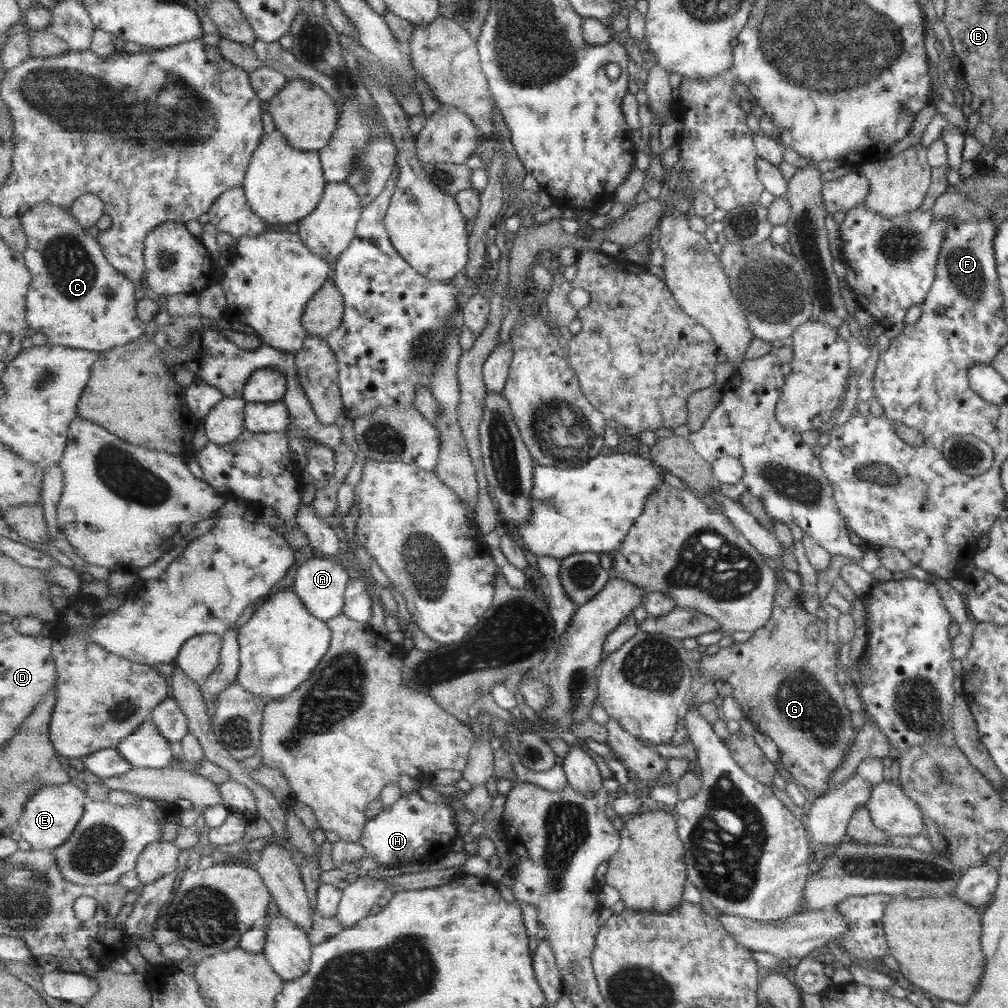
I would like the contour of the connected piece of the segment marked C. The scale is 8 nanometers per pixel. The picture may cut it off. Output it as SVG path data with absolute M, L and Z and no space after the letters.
M39 201L20 219L28 241L24 259L33 278L32 287L26 295L26 319L29 320L31 332L44 334L49 344L98 353L135 342L148 332L147 322L138 316L134 282L110 263L100 242L87 234L87 229L70 209Z

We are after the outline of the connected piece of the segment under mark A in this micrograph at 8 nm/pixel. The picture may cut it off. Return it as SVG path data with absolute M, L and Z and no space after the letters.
M315 555L306 560L296 571L294 591L307 605L309 612L319 620L328 622L344 614L345 594L352 574L334 559L324 555Z

